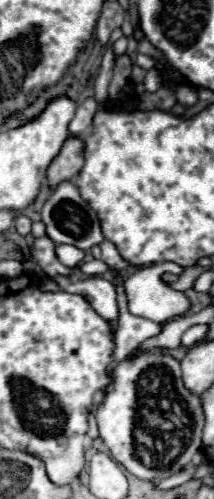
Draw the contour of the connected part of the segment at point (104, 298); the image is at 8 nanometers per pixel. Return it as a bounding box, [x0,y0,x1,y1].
[63,276,119,332]

